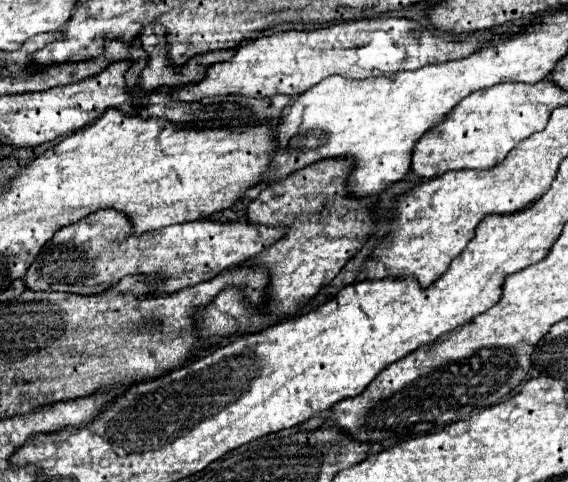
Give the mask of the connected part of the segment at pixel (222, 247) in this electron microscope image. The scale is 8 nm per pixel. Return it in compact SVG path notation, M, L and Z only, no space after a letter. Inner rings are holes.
M95 212L79 224L71 224L55 232L53 240L45 244L45 252L39 256L39 262L33 262L27 270L25 284L29 290L37 292L55 290L91 296L113 288L129 274L155 274L165 278L161 286L163 292L177 292L183 286L211 280L223 270L255 258L259 252L269 248L269 244L277 242L281 232L285 230L257 226L251 222L197 220L169 226L161 232L133 234L131 222L123 212Z

